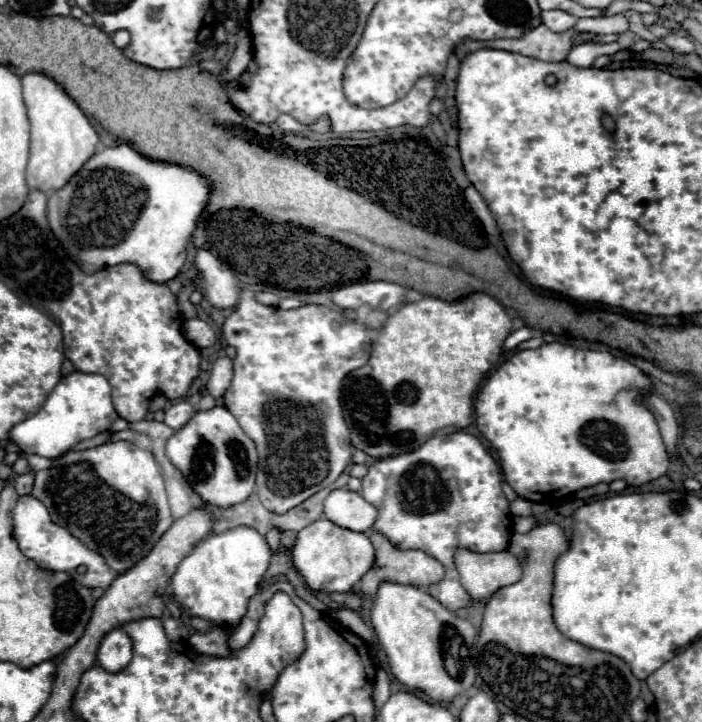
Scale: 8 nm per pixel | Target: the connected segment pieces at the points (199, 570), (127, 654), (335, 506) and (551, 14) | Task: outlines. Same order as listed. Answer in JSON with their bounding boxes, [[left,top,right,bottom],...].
[[171,526,269,624],[97,628,133,672],[325,488,377,532],[541,10,577,30]]

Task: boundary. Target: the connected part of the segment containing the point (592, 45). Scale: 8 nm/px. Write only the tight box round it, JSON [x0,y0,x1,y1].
[567,42,619,68]

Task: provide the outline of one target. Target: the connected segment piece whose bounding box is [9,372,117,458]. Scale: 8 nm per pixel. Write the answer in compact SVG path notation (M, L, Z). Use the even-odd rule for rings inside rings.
M73 372L61 378L61 382L53 388L45 404L37 410L37 414L19 422L9 432L9 438L25 454L57 458L77 442L105 432L115 420L117 412L111 404L111 384L105 380L105 376Z

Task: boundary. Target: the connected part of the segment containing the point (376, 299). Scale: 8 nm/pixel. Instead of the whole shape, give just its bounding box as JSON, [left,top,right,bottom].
[333,280,405,312]

